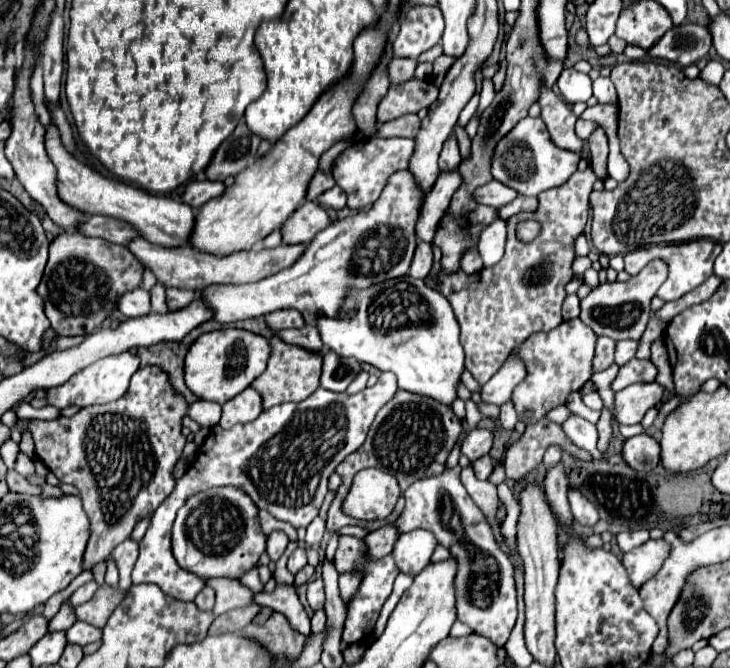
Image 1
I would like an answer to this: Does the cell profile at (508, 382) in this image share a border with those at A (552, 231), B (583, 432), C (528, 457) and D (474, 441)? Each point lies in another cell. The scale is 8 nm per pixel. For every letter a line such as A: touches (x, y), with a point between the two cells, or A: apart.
A: touches (497, 369)
B: apart
C: apart
D: apart

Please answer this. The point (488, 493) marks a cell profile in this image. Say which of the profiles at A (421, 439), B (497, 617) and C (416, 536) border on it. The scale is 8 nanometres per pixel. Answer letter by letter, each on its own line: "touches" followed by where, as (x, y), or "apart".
A: apart
B: touches (484, 516)
C: apart

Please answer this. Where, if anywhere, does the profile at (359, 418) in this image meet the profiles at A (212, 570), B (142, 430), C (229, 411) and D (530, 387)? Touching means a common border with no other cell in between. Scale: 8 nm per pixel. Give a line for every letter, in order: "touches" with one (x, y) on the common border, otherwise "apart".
A: touches (184, 504)
B: touches (165, 497)
C: touches (240, 423)
D: apart

